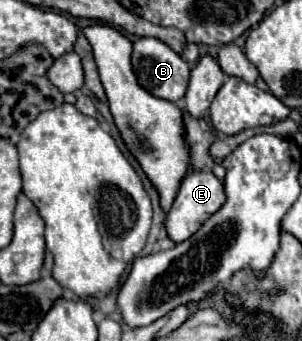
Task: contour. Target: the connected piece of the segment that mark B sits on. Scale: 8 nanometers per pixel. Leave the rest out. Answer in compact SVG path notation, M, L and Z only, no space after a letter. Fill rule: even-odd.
M138 38L134 40L134 50L132 50L132 70L138 78L138 84L150 92L156 98L178 102L184 98L186 88L188 88L188 76L190 76L190 66L176 54L170 46L166 46L158 38Z

